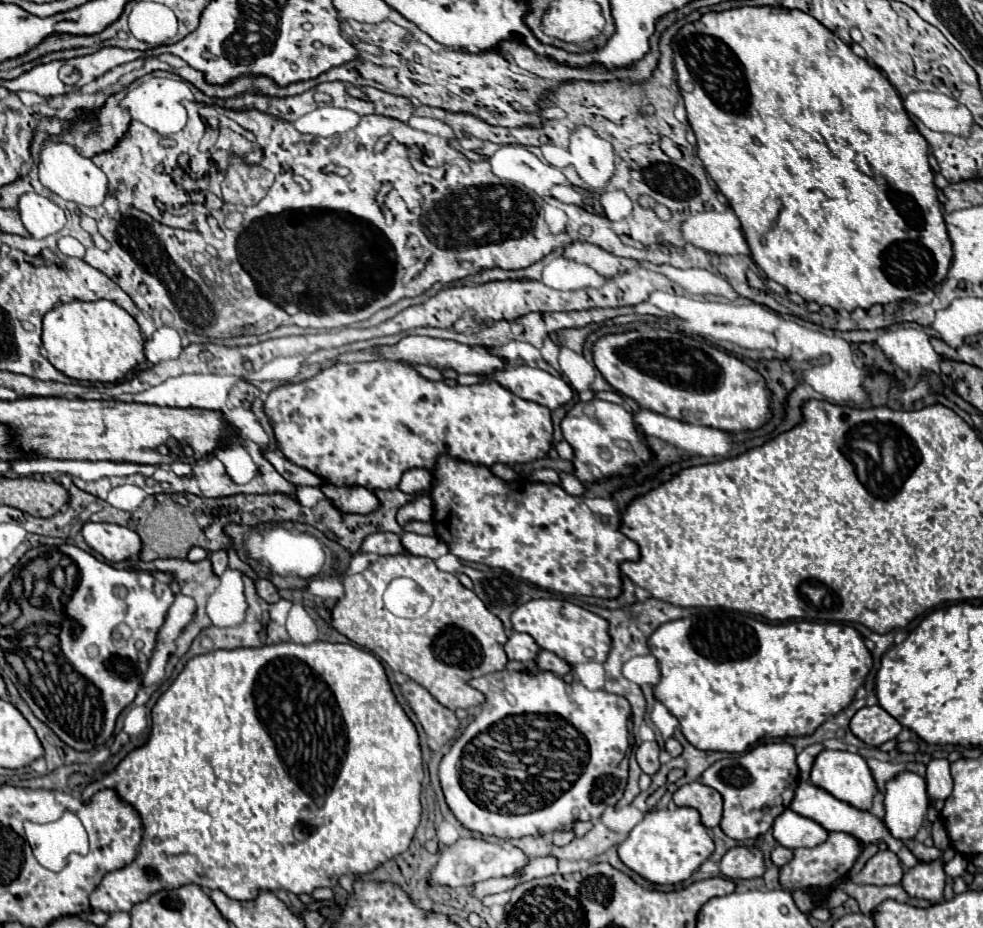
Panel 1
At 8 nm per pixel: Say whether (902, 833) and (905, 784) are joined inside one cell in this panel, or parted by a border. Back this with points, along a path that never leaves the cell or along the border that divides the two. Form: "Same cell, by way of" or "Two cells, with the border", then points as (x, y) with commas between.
Same cell, by way of (897, 825)

